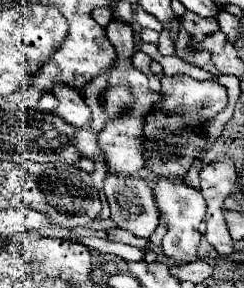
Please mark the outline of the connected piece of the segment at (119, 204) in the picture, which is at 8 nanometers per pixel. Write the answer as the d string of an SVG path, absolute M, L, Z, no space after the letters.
M107 173L103 191L111 207L111 219L117 227L149 239L159 225L159 211L147 183L139 177L111 177L111 173Z

